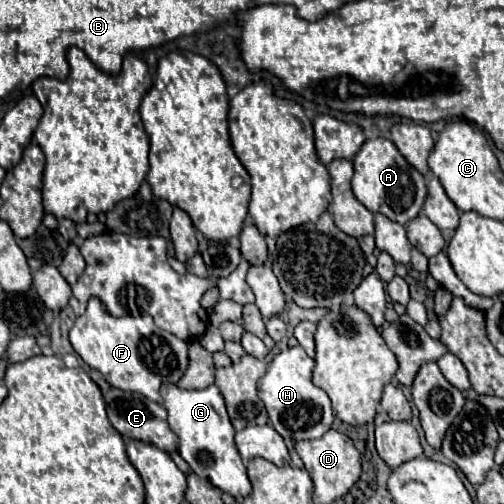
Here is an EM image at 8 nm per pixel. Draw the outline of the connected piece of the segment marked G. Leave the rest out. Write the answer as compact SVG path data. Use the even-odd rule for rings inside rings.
M163 385L161 397L165 399L165 409L169 413L169 427L179 437L179 455L189 463L189 467L217 489L233 497L247 497L251 493L251 483L235 447L235 429L229 421L219 389L209 385L201 391L187 391L177 385Z

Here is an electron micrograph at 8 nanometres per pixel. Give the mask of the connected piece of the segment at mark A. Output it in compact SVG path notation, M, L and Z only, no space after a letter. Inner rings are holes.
M377 137L377 139L365 141L353 159L353 167L355 167L355 175L351 179L353 195L369 211L381 213L391 221L405 225L411 219L415 219L423 209L423 203L427 197L425 179L415 167L411 167L405 161L405 157L397 151L397 147L389 139Z

